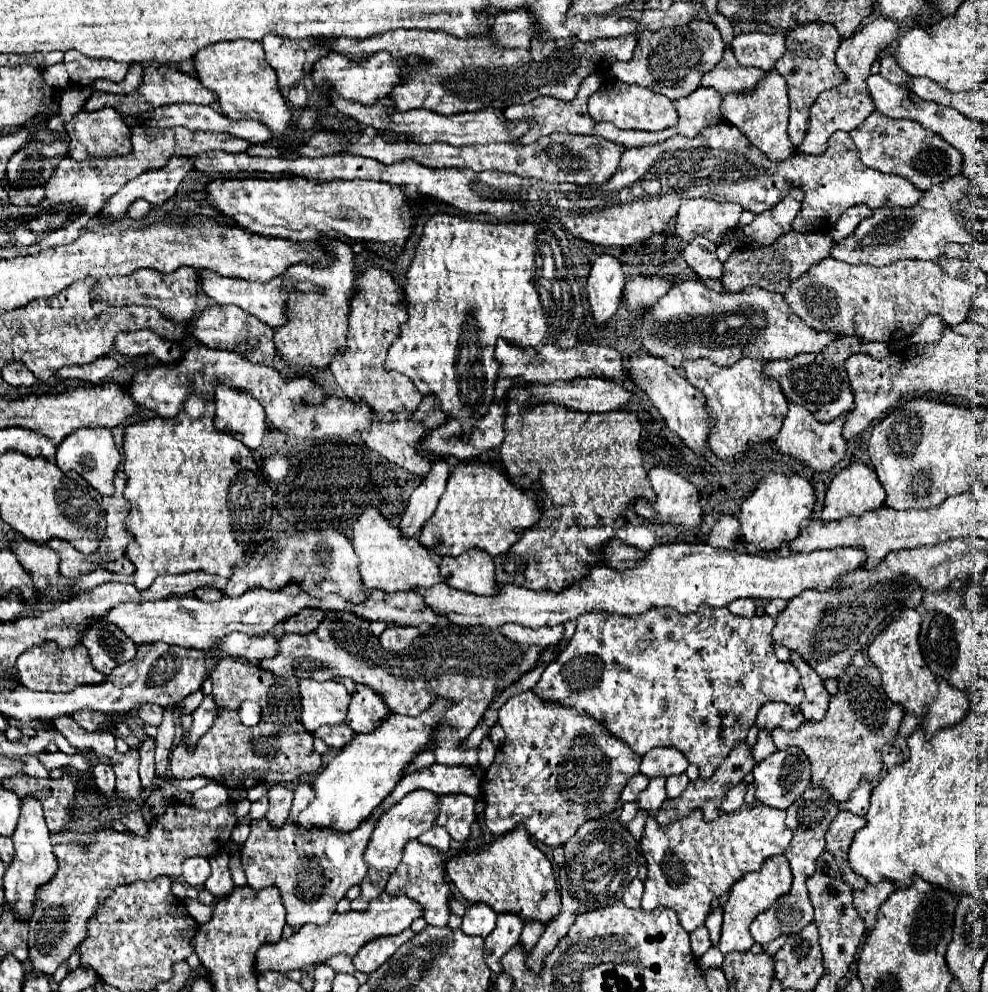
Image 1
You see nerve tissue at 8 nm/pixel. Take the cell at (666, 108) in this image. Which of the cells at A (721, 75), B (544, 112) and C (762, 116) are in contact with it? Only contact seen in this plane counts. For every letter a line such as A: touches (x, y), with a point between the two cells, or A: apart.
A: apart
B: touches (603, 121)
C: apart

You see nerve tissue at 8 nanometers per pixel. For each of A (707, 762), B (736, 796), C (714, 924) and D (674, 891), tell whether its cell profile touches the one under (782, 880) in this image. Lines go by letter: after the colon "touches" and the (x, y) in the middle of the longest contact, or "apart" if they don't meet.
A: apart
B: apart
C: touches (720, 927)
D: touches (756, 869)

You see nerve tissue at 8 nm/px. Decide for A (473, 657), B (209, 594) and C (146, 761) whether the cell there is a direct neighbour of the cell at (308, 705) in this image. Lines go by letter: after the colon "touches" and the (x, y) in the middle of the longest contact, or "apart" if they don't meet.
A: touches (316, 679)
B: apart
C: apart

